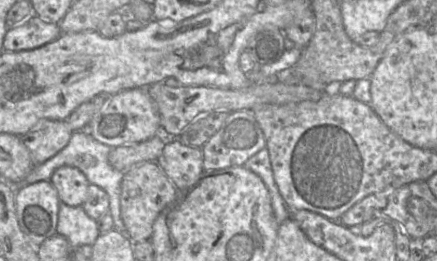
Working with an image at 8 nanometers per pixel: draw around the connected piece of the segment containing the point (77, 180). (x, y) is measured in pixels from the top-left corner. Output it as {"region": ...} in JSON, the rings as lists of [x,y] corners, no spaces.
{"region":[[[61,166],[50,179],[56,188],[60,202],[69,206],[82,206],[87,198],[89,181],[76,167]]]}

